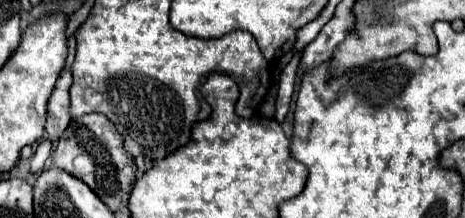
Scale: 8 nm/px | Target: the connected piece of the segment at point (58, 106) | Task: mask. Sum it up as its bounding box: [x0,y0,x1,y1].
[45,35,76,143]

